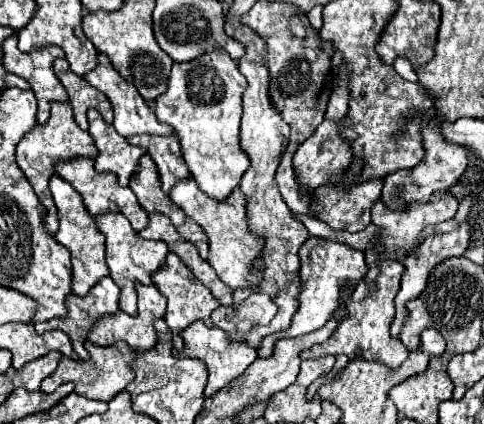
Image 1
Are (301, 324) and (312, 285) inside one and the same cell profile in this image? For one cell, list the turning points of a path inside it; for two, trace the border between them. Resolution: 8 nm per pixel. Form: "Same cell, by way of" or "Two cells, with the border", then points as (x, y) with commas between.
Same cell, by way of (307, 304)

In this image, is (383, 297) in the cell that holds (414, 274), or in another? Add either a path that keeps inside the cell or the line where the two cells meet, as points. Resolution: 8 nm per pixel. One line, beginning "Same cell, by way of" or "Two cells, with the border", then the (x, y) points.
Two cells, with the border (399, 338), (391, 337), (390, 328), (396, 313), (394, 300), (399, 292), (401, 277), (405, 270), (402, 260)

